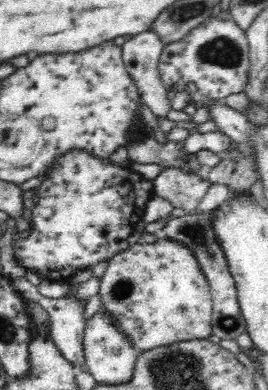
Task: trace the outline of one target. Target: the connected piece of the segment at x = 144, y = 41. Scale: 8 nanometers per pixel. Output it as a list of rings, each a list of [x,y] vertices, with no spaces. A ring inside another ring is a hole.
[[[152,30],[132,35],[131,40],[121,46],[121,59],[138,89],[139,98],[161,118],[166,118],[171,109],[171,100],[159,82],[156,69],[164,46]]]

